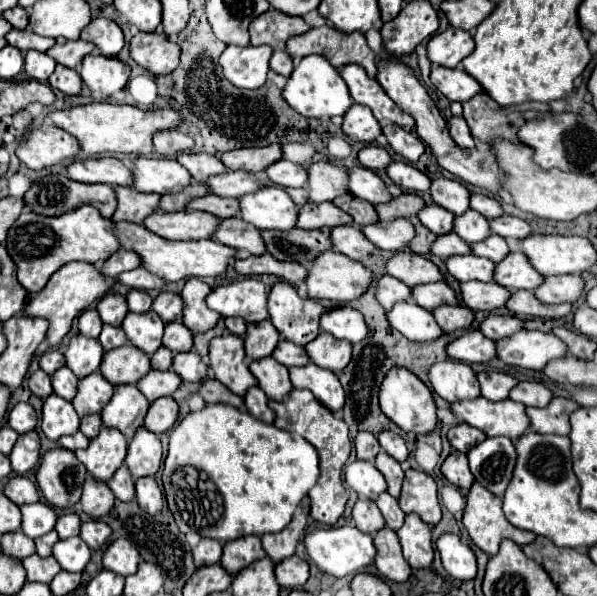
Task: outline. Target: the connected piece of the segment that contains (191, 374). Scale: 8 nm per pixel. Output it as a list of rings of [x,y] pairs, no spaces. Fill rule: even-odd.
[[[185,352],[173,356],[173,370],[185,382],[203,382],[207,378],[207,364],[197,352]]]

